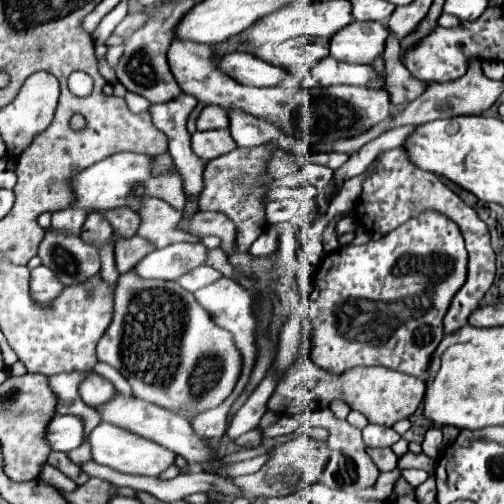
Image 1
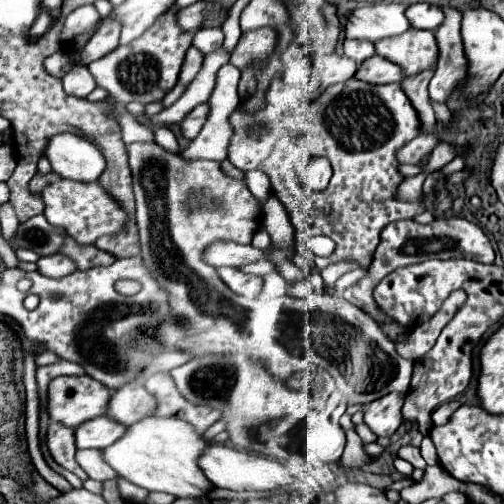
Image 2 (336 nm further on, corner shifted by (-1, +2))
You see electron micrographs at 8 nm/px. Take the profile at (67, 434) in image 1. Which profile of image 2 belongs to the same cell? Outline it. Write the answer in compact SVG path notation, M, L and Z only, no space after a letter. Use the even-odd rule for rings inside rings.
M107 415L95 417L75 429L77 449L105 449L113 445L117 439L121 439L125 431L127 431L125 425L115 423L115 419L109 419Z

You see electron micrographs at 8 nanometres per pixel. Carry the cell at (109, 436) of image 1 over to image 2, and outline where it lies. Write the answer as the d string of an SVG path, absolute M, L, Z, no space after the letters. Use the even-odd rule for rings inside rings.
M147 417L131 425L127 433L107 449L103 449L105 461L127 481L147 489L163 491L175 497L199 499L213 489L213 483L205 477L197 459L203 455L207 441L197 435L195 427L177 417Z

